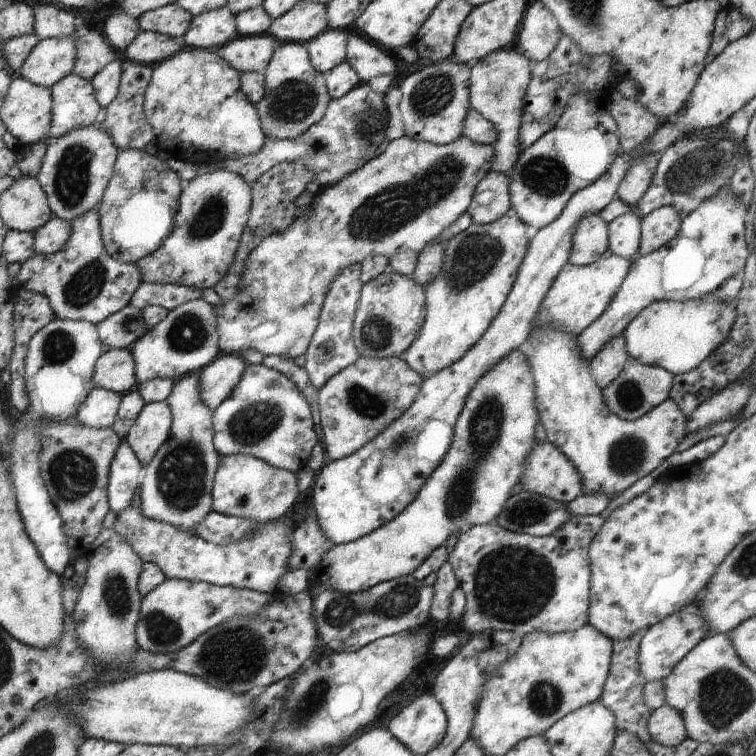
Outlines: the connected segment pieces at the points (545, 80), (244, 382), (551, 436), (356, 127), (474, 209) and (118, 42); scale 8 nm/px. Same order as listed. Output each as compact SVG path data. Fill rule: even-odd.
M561 35L556 48L543 61L531 67L531 80L524 98L523 124L520 124L518 132L520 150L530 148L543 134L556 126L574 94L590 94L592 98L605 101L608 95L604 91L612 86L608 80L613 63L612 56L608 54L586 56L584 50L578 50L572 38Z
M262 364L246 366L230 396L212 411L212 430L214 448L222 457L252 455L292 474L308 466L310 452L317 443L306 398L284 374Z
M534 324L522 353L532 370L537 411L546 428L547 440L574 463L585 495L620 494L646 474L653 473L684 440L687 416L674 400L662 402L633 421L610 412L592 378L590 363L582 358L572 334L554 330L552 326L540 330Z
M367 83L355 86L346 96L330 99L324 118L310 126L302 136L294 140L268 140L262 150L244 158L226 160L214 157L210 162L195 164L187 162L179 153L169 158L169 167L180 176L183 182L191 181L201 174L213 173L216 170L229 170L238 174L246 184L256 182L262 174L266 174L273 166L282 162L300 162L314 172L314 179L322 188L334 186L343 178L362 168L366 162L373 159L391 142L386 135L390 113L384 103L385 93L374 91Z
M496 170L488 171L474 189L467 210L473 224L490 224L512 212L509 197L509 176Z
M126 13L110 16L105 24L105 37L120 54L130 46L130 43L140 34L141 28L138 19Z

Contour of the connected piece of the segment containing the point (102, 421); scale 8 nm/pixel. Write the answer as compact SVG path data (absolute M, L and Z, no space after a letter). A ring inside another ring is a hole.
M93 386L77 412L76 418L94 429L107 429L116 422L123 394Z

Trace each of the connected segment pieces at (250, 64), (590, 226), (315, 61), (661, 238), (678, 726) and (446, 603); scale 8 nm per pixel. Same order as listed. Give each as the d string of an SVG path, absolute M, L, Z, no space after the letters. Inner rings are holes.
M270 33L239 36L226 45L213 49L213 53L228 62L239 73L259 72L264 74L274 50L281 43Z
M599 214L578 222L572 239L569 262L577 266L594 264L609 248L609 224Z
M327 28L316 38L303 43L312 66L318 72L325 74L342 64L346 60L348 37L349 34L345 29Z
M663 206L641 220L641 243L638 255L652 254L678 234L682 218L672 206Z
M666 704L654 709L647 726L650 738L666 747L678 746L688 736L682 714Z
M449 561L444 562L436 571L436 582L433 584L434 596L429 615L432 620L446 620L449 616L452 592L460 586Z

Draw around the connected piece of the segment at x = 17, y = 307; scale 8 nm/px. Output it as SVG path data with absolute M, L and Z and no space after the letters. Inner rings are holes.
M18 288L14 298L14 346L28 346L34 334L55 319L55 314L44 294Z

